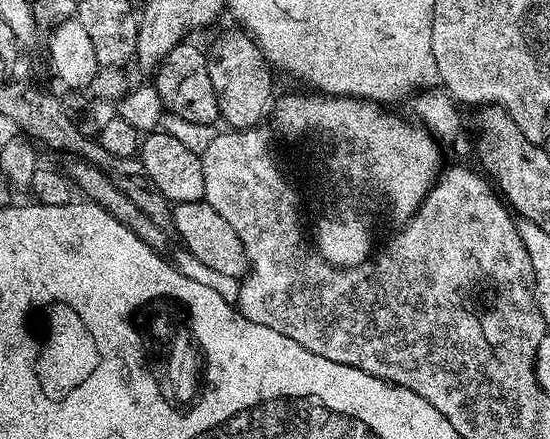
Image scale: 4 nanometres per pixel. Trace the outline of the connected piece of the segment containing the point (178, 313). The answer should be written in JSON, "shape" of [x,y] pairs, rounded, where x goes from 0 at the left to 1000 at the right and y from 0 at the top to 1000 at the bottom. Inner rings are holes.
{"shape":[[[273,670],[273,679],[258,679],[258,688],[244,688],[244,697],[236,697],[229,733],[236,733],[236,752],[244,752],[244,770],[251,770],[258,843],[273,852],[273,870],[280,870],[280,888],[287,888],[287,907],[302,916],[302,934],[309,934],[309,943],[345,952],[345,943],[382,907],[382,879],[389,879],[389,870],[382,870],[382,806],[375,806],[375,779],[360,770],[360,743],[353,743],[353,706],[345,706],[345,688],[338,688],[331,670]]]}

